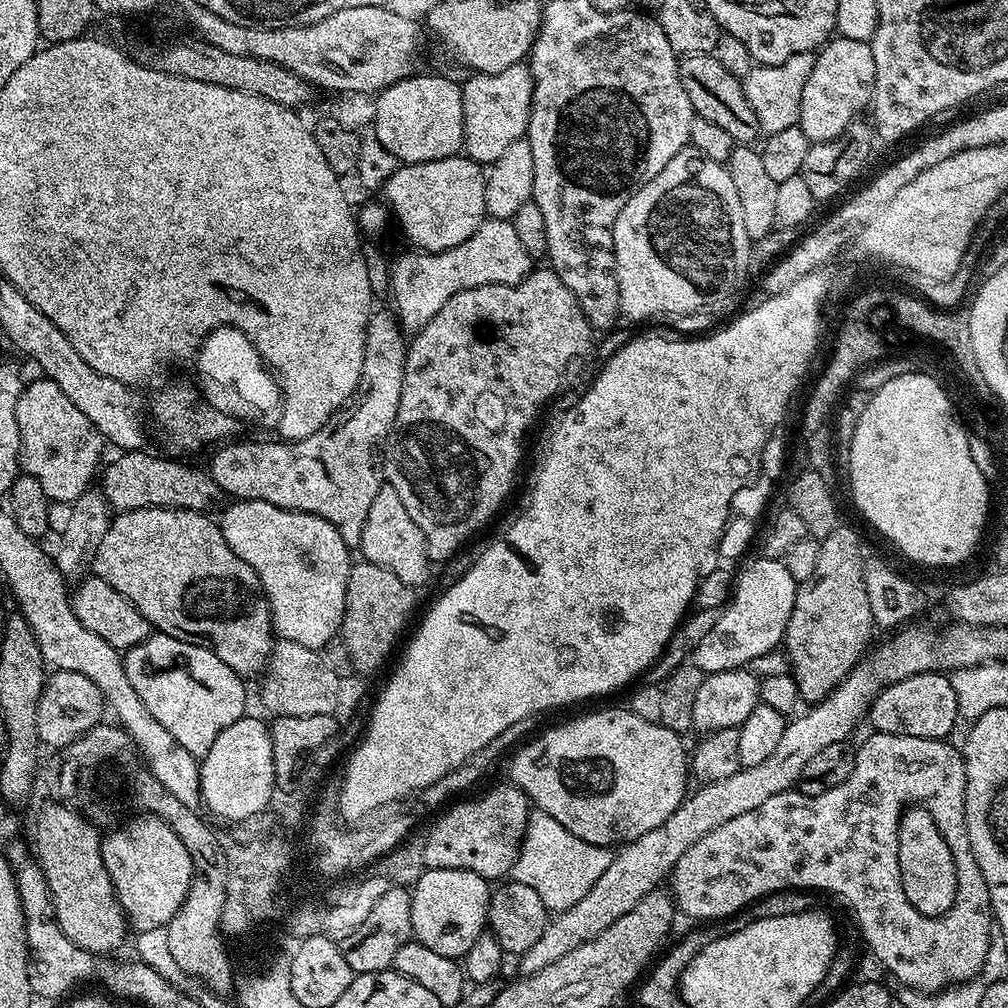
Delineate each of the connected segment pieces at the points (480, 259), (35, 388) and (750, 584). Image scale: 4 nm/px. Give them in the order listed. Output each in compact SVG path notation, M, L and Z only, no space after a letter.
M495 218L485 219L484 223L476 229L466 242L458 246L448 248L444 252L421 252L419 250L408 250L405 256L400 256L390 268L390 293L396 299L395 315L398 317L398 323L405 333L415 334L421 332L450 298L462 290L470 290L474 286L486 286L487 284L516 284L533 271L533 257L522 250L522 242L518 242L518 234L514 234L514 226L511 219L497 220Z
M47 378L25 383L24 393L18 398L16 417L20 431L20 462L23 471L38 478L49 501L73 502L90 488L92 475L101 467L100 431L92 425L62 394L60 387Z
M756 558L753 564L744 568L744 573L737 575L734 580L731 597L723 605L720 617L708 628L708 633L696 644L690 656L691 663L700 667L704 673L725 672L731 668L744 668L754 658L773 651L783 641L784 631L790 622L790 614L794 610L794 598L798 581L786 570L783 560L765 560Z

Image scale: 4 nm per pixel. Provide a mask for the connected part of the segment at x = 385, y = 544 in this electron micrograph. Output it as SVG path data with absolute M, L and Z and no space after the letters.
M387 482L381 483L378 494L374 494L370 502L370 514L366 514L366 522L362 526L358 551L364 555L361 557L367 563L390 570L394 578L410 586L417 586L416 584L422 583L428 576L430 561L426 550L426 538L422 530L418 530L414 518L410 518L402 498L398 498L398 490L394 490L394 486Z

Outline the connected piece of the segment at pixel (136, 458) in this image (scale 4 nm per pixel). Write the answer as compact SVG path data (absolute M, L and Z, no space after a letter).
M124 450L119 455L117 460L109 464L107 461L102 468L102 493L112 510L133 512L139 508L189 508L192 512L207 513L212 510L208 508L222 499L222 491L203 467L191 468L180 458L151 456L148 450Z

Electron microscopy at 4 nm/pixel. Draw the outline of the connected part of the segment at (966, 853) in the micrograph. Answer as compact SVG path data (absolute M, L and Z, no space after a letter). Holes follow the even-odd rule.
M873 731L872 736L865 738L856 748L854 758L854 770L850 770L850 778L830 790L826 790L817 796L805 796L799 790L789 790L782 794L774 794L767 802L762 802L758 810L746 810L746 814L738 814L736 818L730 818L728 822L722 822L720 826L714 826L708 834L702 834L690 850L686 850L678 858L678 862L672 867L670 873L670 891L676 902L677 909L688 916L693 916L696 922L720 922L725 918L731 918L736 913L743 912L749 905L760 901L772 892L787 892L789 890L813 890L821 888L824 892L833 892L841 896L850 907L856 911L856 924L868 943L868 948L880 959L880 964L905 988L915 988L917 992L935 994L958 984L966 983L974 978L982 970L986 962L986 956L994 939L994 913L990 902L990 890L986 887L986 878L982 878L982 870L974 859L974 850L970 850L970 834L966 830L966 770L964 769L964 757L961 749L956 748L947 739L931 740L930 738L914 738L906 734L886 734L885 732ZM902 806L919 806L924 808L934 818L942 838L946 838L946 846L950 846L950 854L954 858L956 867L956 901L950 911L944 916L924 916L910 902L904 893L900 867L898 866L898 830L900 829L900 818Z

